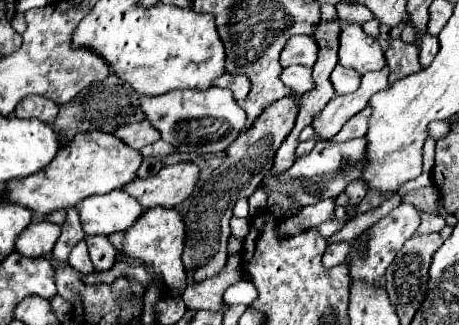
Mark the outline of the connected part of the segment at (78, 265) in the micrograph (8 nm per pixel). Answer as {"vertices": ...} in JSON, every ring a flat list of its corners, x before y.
{"vertices":[[79,241,73,247,73,251,69,255,69,265,73,265,75,271,79,271,79,273,95,273,95,267,87,255,87,243,85,241]]}

